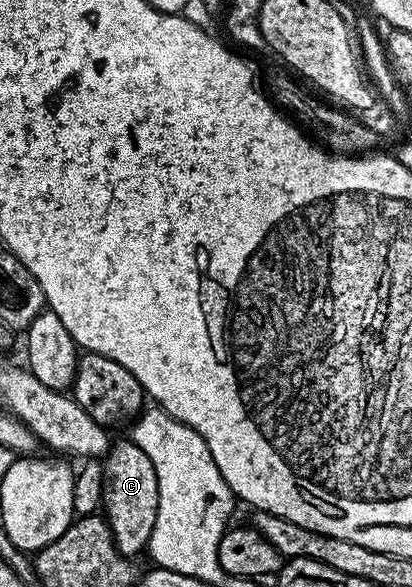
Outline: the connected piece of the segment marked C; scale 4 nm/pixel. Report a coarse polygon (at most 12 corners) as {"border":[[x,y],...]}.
{"border":[[116,440],[102,514],[122,556],[149,545],[159,483],[148,454]]}

